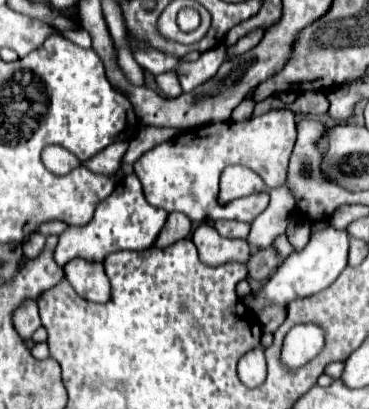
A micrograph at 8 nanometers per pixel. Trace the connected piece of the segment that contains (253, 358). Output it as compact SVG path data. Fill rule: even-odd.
M264 333L260 345L248 351L238 363L238 377L246 387L258 387L266 379L266 359L264 349L273 342L273 334Z

